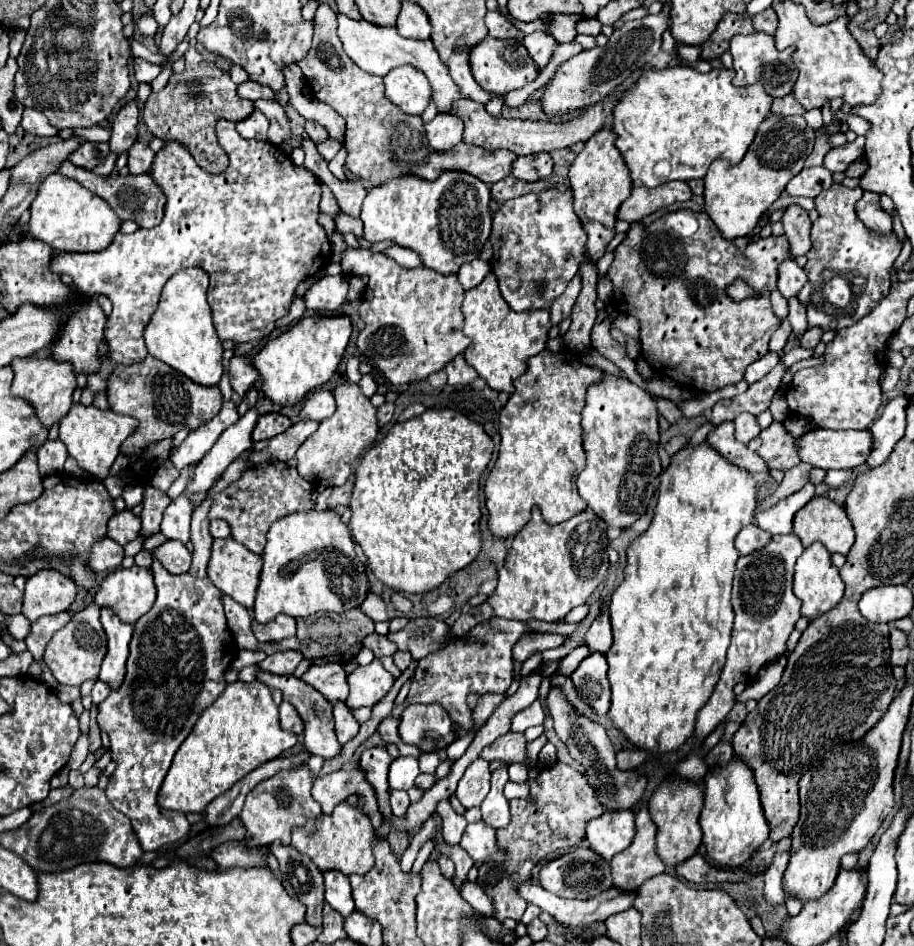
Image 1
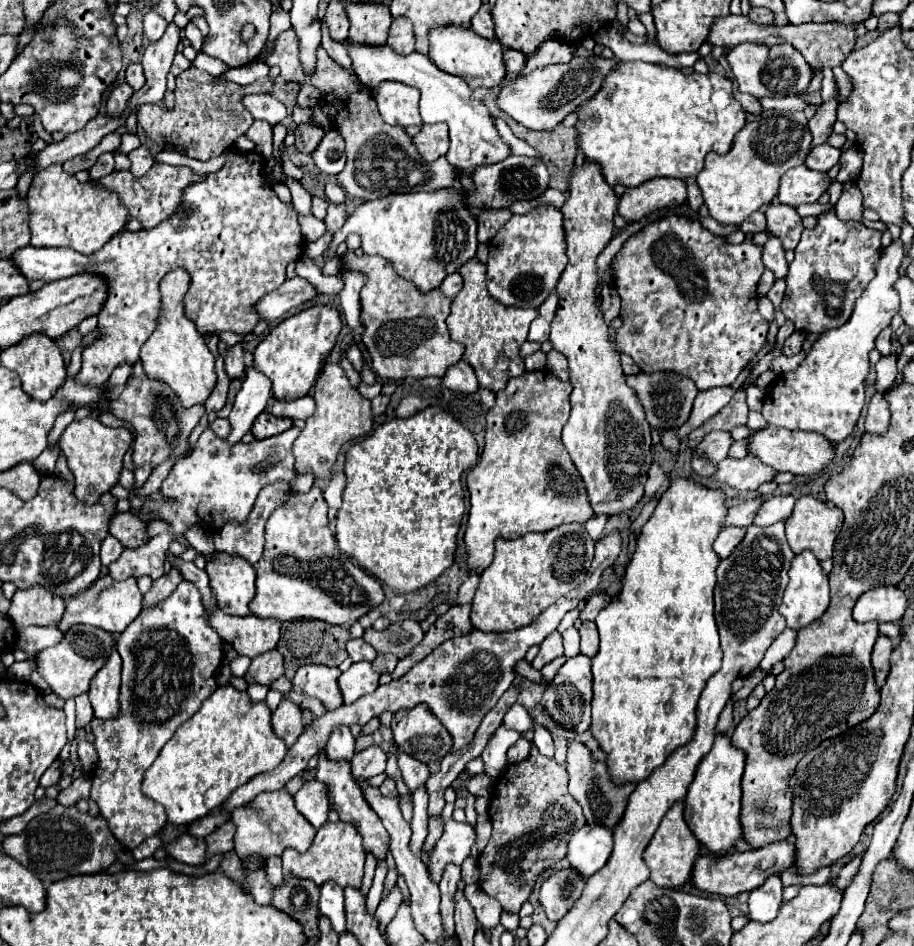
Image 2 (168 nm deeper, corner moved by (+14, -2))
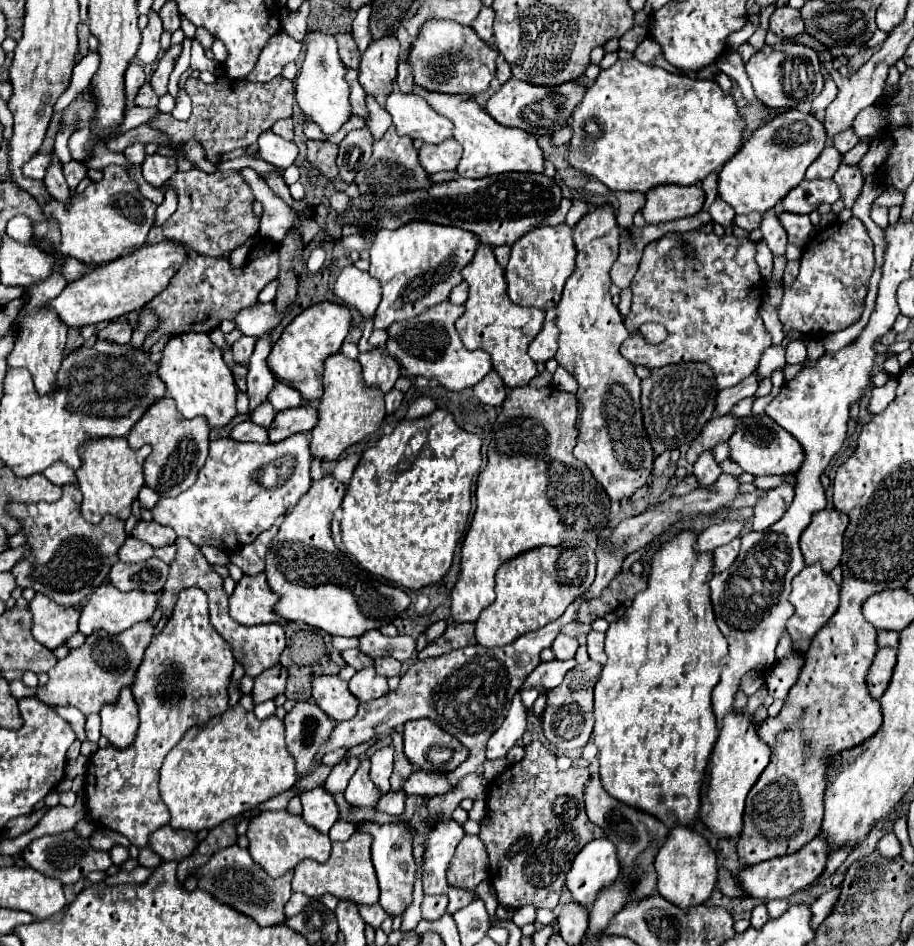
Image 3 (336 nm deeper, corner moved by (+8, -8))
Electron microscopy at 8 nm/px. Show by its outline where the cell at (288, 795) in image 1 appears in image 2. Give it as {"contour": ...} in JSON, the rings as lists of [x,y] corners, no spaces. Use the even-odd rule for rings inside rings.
{"contour":[[[286,790],[264,792],[256,796],[252,804],[244,808],[234,808],[232,822],[236,826],[236,836],[234,836],[236,848],[234,850],[242,860],[248,860],[248,856],[252,854],[258,854],[262,858],[282,856],[286,848],[306,852],[316,836],[316,828],[312,828],[312,824],[308,824],[308,820],[304,820],[304,816],[296,810],[294,798]]]}

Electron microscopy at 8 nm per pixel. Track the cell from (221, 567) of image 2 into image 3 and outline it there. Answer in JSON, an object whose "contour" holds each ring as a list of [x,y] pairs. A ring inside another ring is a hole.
{"contour":[[[264,572],[256,576],[244,574],[230,596],[230,616],[244,626],[282,622],[272,610],[276,602],[278,596],[270,592]]]}

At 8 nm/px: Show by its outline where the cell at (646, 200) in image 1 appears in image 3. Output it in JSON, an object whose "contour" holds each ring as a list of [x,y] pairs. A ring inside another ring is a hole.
{"contour":[[[654,186],[646,192],[646,204],[640,210],[646,224],[660,224],[694,216],[704,204],[700,186]]]}

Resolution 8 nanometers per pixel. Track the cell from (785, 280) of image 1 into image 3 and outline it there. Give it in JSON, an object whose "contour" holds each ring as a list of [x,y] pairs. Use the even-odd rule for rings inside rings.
{"contour":[[[768,210],[764,214],[760,230],[762,230],[762,240],[768,244],[772,254],[774,256],[784,256],[786,254],[786,244],[788,244],[786,242],[786,232],[784,232],[782,224],[778,222],[774,210]]]}

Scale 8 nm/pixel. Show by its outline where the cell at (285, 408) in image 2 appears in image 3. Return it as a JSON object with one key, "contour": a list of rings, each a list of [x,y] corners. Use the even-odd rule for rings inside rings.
{"contour":[[[276,382],[276,386],[272,388],[268,400],[270,400],[270,404],[274,406],[276,412],[304,406],[304,398],[302,398],[302,394],[298,394],[298,390],[290,388],[290,386],[284,384],[284,382]]]}

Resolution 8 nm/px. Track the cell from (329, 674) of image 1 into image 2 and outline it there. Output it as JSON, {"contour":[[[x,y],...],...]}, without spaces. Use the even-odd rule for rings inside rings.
{"contour":[[[306,664],[298,668],[292,686],[304,690],[308,696],[318,698],[326,710],[334,710],[344,702],[336,682],[340,674],[342,672],[338,668],[328,668],[322,664]]]}

